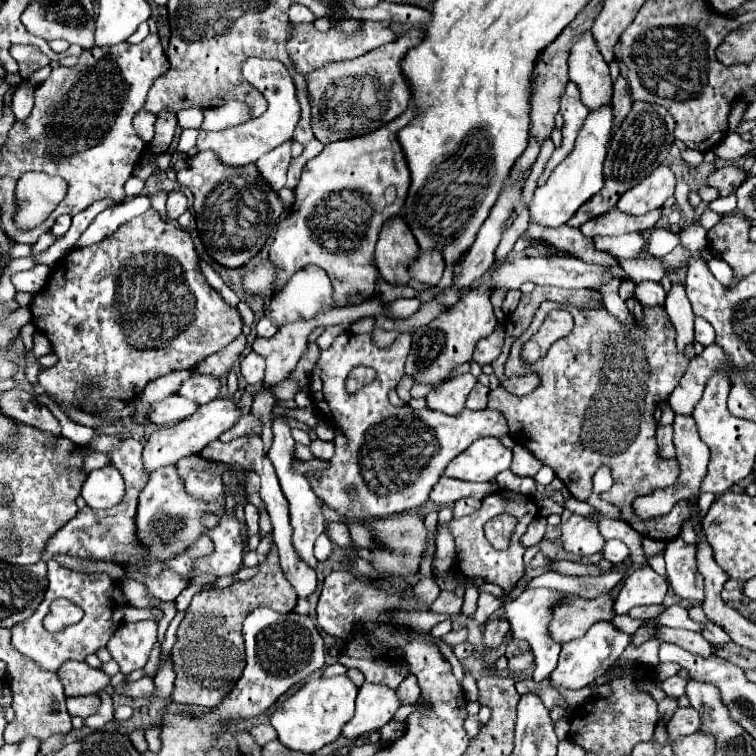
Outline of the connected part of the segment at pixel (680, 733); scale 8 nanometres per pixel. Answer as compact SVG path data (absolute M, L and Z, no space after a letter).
M694 707L678 709L674 713L674 717L666 723L666 733L668 733L666 747L670 749L674 739L684 737L684 735L692 735L696 731L700 731L700 715L698 715L698 711Z

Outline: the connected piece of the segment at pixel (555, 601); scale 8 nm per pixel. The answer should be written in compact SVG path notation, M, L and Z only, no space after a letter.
M528 587L518 599L510 601L504 605L506 609L506 619L510 621L512 625L512 633L514 637L518 639L524 639L528 641L532 653L534 653L534 659L536 659L536 669L534 669L534 681L544 681L546 677L550 677L550 673L556 669L558 665L558 653L560 653L560 645L554 643L550 639L550 631L548 631L548 623L552 619L552 609L556 605L562 605L562 603L568 603L572 599L572 595L568 593L560 593L556 589L546 589L546 587Z

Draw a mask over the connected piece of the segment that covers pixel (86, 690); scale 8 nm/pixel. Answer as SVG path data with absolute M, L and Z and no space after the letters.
M78 661L62 663L56 675L58 679L62 679L66 697L92 695L110 683L110 677L102 669L92 669L86 663L78 663Z

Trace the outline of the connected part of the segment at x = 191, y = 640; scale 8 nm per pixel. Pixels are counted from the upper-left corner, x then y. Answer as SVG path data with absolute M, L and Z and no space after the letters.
M274 545L266 561L258 563L258 573L252 579L232 583L226 589L202 591L192 597L192 603L178 627L178 639L172 647L172 663L176 673L174 689L170 693L172 703L216 707L230 693L230 687L238 681L238 673L244 669L242 621L256 607L270 607L278 613L290 613L296 607L296 593L280 569L278 551Z

